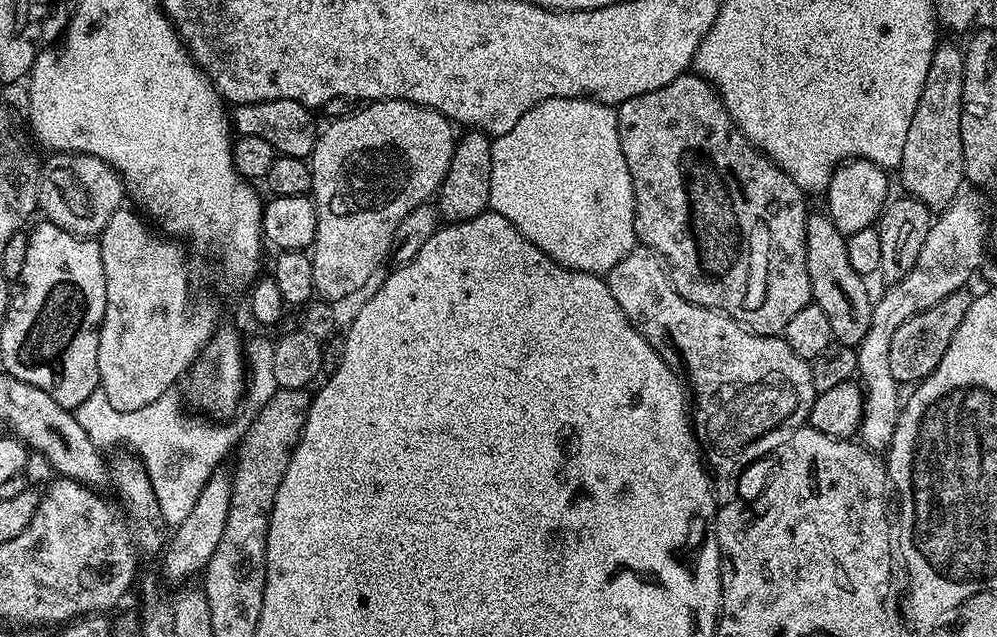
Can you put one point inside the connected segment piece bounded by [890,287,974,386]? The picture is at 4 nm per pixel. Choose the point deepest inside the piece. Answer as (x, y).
(917, 349)

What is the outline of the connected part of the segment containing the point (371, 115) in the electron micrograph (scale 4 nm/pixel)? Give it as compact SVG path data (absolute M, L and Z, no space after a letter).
M377 100L357 107L354 112L340 119L333 119L329 128L319 133L316 145L310 155L312 166L312 191L310 193L318 218L316 240L312 243L310 255L314 266L316 292L329 302L344 300L360 292L376 267L392 251L394 230L398 222L420 204L427 204L437 195L444 175L452 161L457 137L452 136L453 121L405 100Z

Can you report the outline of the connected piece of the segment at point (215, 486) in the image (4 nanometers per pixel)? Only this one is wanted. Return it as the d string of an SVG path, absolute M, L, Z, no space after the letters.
M217 470L202 487L198 500L191 507L190 514L182 522L175 525L176 532L167 537L164 552L164 576L168 580L184 580L187 576L203 573L208 567L210 558L218 546L218 538L222 538L222 530L226 530L226 514L228 499L232 493L232 477L227 471Z

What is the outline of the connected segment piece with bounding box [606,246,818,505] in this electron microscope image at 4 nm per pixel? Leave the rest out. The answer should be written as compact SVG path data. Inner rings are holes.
M647 246L633 248L618 266L606 274L614 302L650 346L672 369L684 367L687 387L696 395L694 404L694 435L702 448L702 456L709 465L717 505L731 504L737 499L739 475L747 464L775 453L790 438L790 434L805 427L818 393L810 378L809 361L802 359L780 336L759 336L724 312L694 305L678 294L660 257Z

